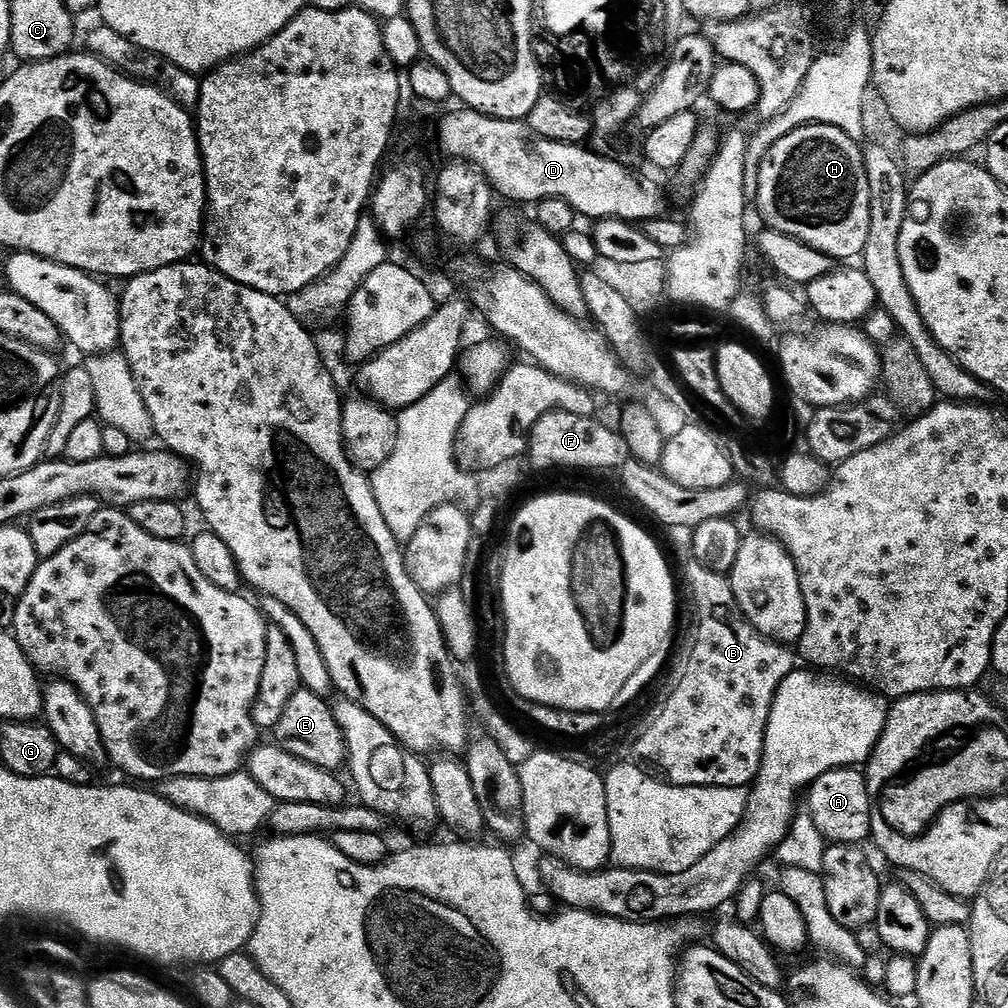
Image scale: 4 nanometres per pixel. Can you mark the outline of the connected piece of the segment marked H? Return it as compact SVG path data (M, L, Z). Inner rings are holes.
M807 124L805 128L799 128L790 134L786 134L786 138L778 138L778 142L774 142L774 146L770 146L763 162L760 163L758 186L754 189L754 204L755 207L756 204L760 207L760 212L764 215L765 222L768 223L765 225L773 232L781 232L787 236L798 238L803 244L809 244L811 248L832 257L833 261L836 262L852 262L855 261L852 260L855 256L856 259L863 257L866 237L870 235L870 182L866 174L861 145L850 139L842 130L825 124Z

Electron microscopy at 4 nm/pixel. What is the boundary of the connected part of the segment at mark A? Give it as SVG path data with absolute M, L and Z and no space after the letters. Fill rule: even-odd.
M859 767L830 769L811 783L806 795L807 815L812 817L814 826L818 826L825 841L834 844L860 844L871 837L872 799L868 793L865 773Z

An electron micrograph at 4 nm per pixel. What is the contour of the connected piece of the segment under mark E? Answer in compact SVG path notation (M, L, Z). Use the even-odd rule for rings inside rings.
M303 686L297 688L290 702L286 702L286 710L282 710L282 718L278 718L274 735L279 747L319 768L336 770L339 764L341 767L345 763L348 755L344 730L334 718L332 704L325 697L314 694Z

